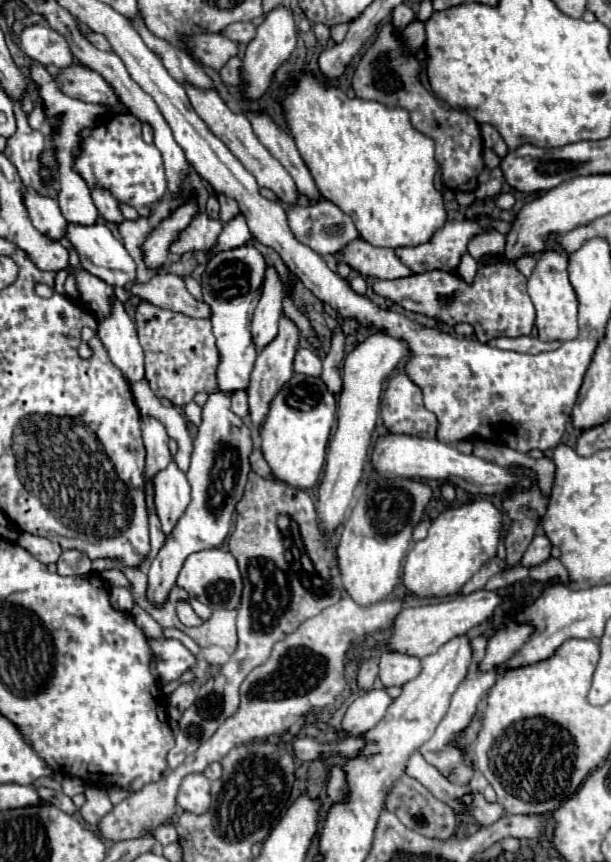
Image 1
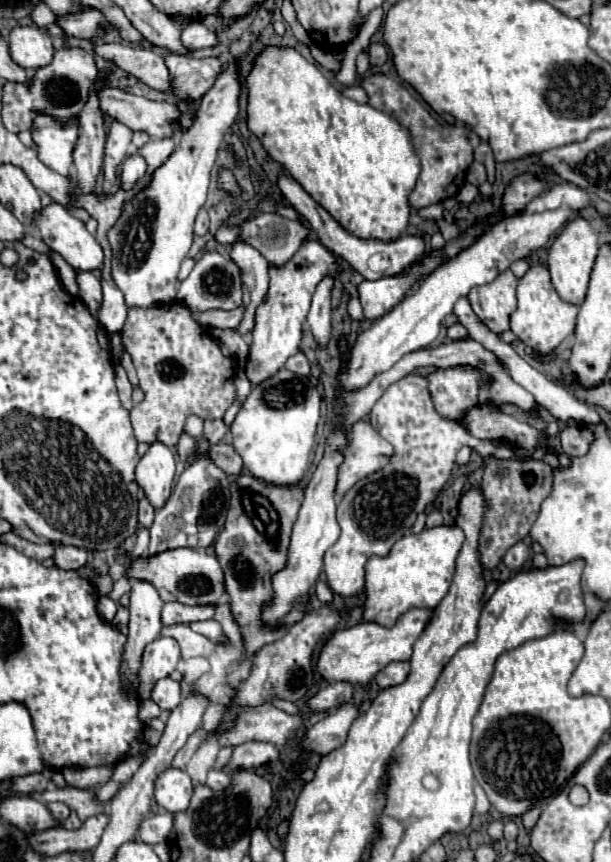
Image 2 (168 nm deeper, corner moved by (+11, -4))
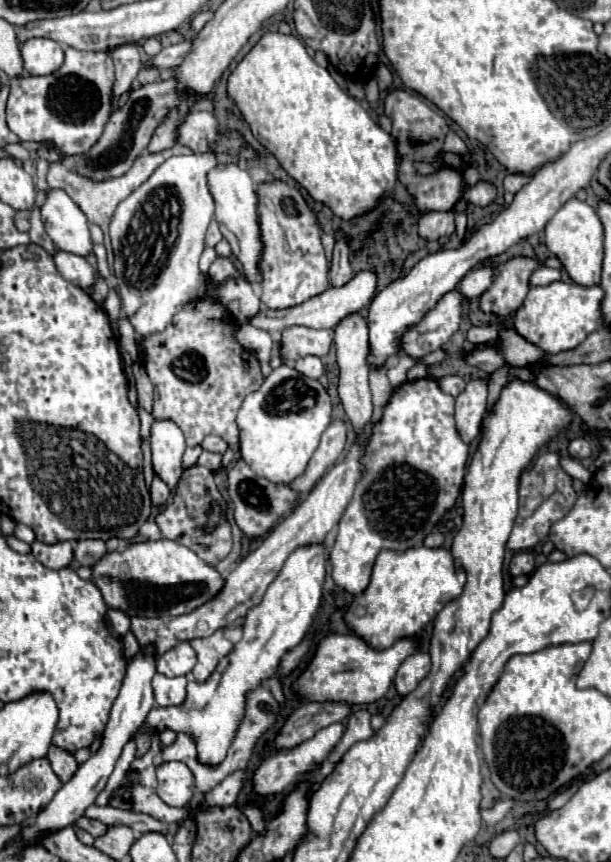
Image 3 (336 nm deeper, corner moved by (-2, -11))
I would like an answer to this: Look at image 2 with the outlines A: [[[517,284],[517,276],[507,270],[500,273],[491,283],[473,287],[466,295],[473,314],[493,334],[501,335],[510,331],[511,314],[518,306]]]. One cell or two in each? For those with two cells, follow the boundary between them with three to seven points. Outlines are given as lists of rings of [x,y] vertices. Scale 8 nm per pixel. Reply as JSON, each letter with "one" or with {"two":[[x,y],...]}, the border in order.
{"A":"one"}

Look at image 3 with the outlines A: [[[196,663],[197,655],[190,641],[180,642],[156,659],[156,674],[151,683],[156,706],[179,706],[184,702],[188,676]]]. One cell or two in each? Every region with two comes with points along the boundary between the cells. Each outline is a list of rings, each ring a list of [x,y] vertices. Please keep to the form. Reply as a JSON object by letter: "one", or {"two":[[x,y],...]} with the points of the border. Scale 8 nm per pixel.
{"A":{"two":[[156,671],[170,677],[175,675],[187,676]]}}

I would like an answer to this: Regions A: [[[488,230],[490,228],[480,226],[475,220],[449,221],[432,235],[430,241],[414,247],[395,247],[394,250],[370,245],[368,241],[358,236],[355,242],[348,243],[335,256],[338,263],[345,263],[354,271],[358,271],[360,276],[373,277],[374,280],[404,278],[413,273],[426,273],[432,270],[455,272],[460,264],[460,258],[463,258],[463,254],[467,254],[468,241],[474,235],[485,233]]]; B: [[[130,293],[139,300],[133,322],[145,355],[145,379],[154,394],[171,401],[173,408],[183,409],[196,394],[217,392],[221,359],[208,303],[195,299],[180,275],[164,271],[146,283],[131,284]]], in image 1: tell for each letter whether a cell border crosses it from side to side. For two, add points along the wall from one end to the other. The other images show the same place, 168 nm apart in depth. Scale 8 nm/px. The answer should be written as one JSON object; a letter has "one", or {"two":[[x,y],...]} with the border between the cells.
{"A":{"two":[[394,250],[394,253],[413,272]]},"B":{"two":[[139,300],[144,299],[162,308],[210,320]]}}

